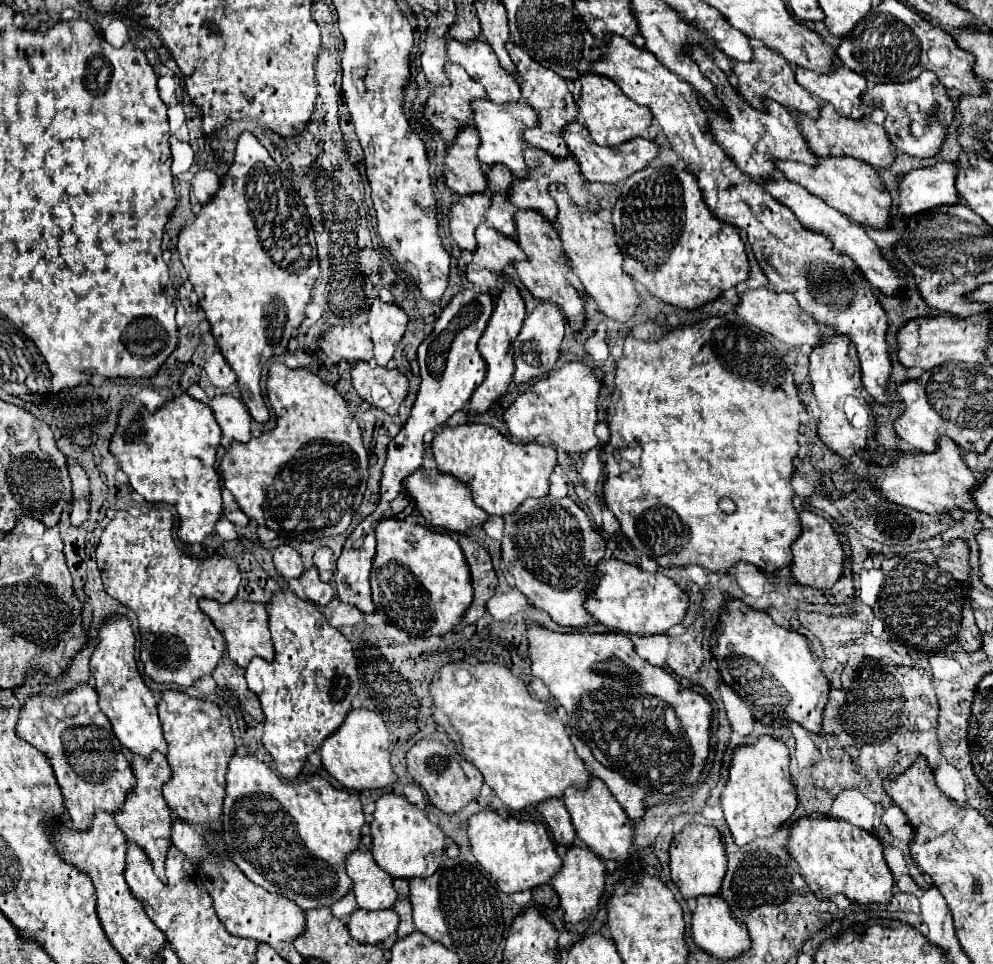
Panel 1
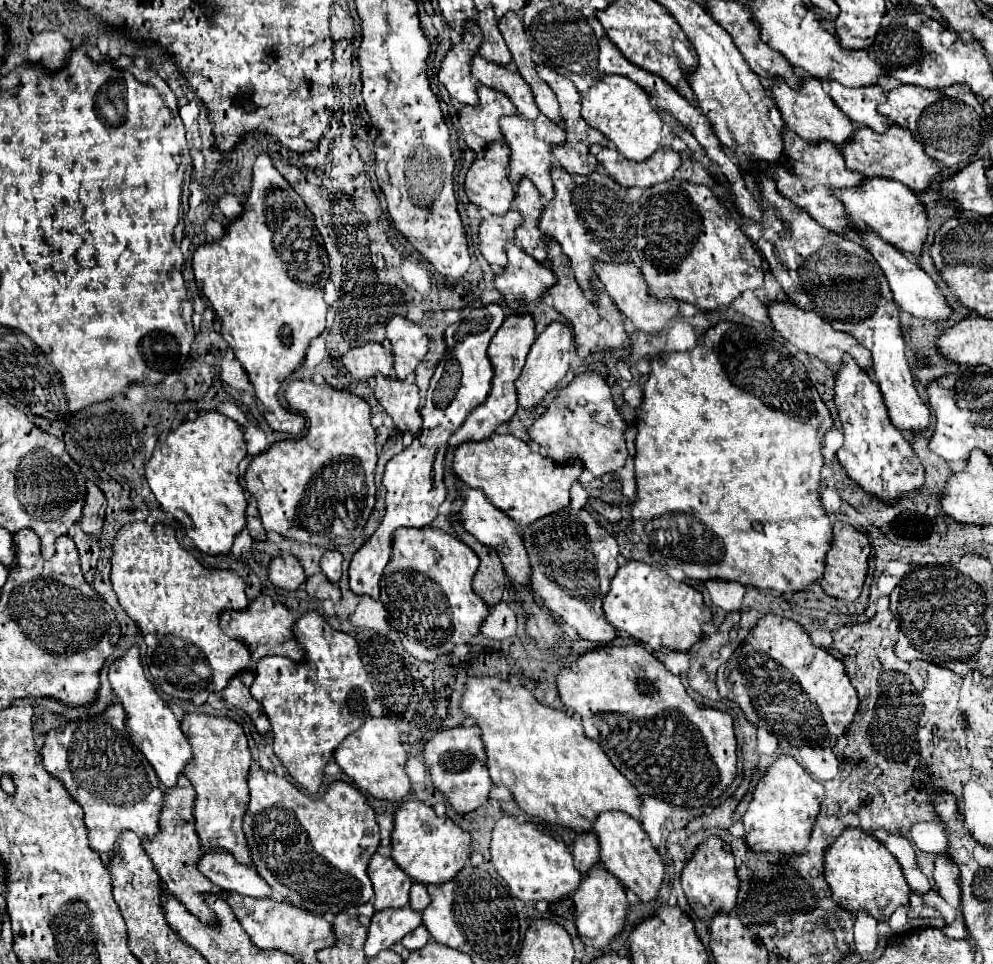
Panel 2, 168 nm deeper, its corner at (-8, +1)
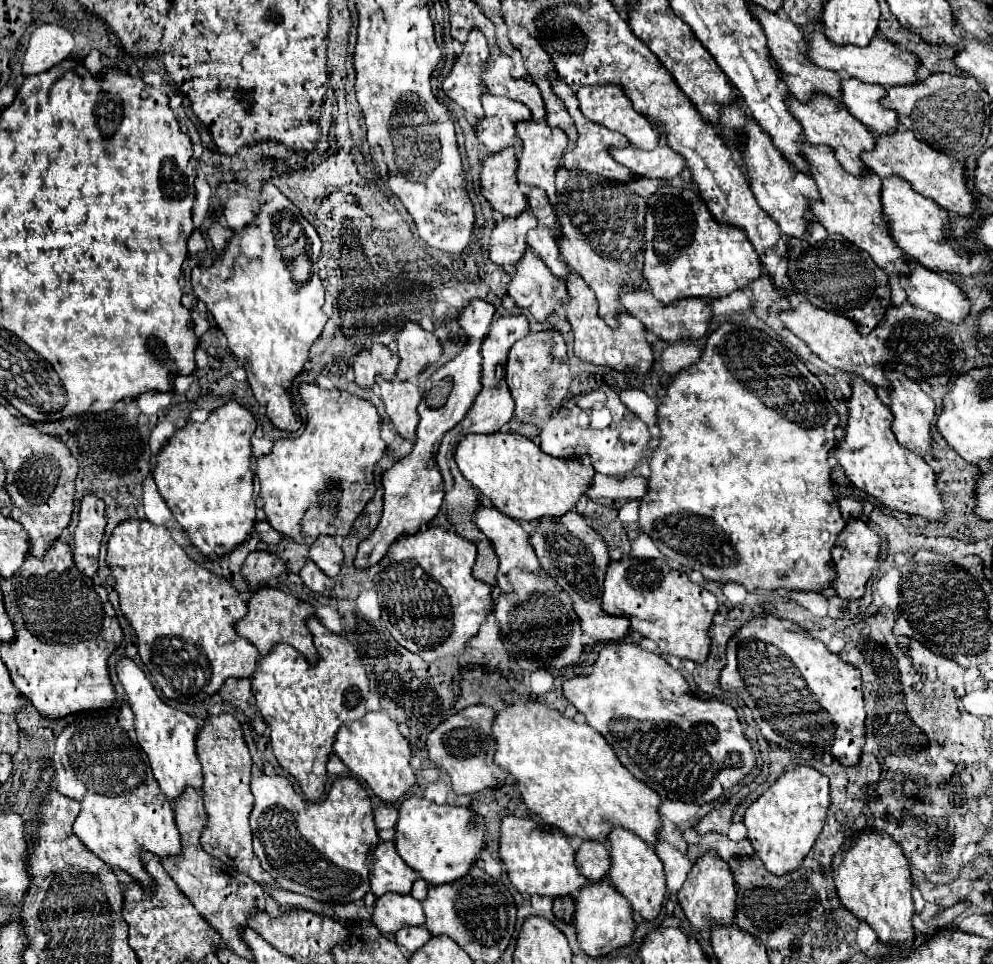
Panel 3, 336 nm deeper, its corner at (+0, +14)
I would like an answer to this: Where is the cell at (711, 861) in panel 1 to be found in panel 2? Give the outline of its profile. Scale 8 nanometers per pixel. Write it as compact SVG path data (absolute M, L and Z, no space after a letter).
M709 838L703 846L699 846L693 854L693 858L687 862L681 874L683 892L687 896L689 906L701 920L711 920L715 914L731 912L737 904L737 892L739 892L739 878L735 874L733 854L727 850L727 846L719 838Z

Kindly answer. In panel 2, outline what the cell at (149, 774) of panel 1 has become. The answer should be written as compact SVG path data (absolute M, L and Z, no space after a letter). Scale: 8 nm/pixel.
M181 776L175 788L165 790L165 806L161 812L161 832L151 842L143 842L143 846L149 854L149 858L153 860L155 870L159 872L167 892L173 894L201 922L217 924L217 918L203 896L217 894L217 896L227 900L227 892L221 890L219 886L215 886L213 882L209 882L197 868L197 864L203 856L203 848L201 848L201 842L197 838L197 830L195 830L193 806L195 806L195 788L191 786L191 782L185 776Z

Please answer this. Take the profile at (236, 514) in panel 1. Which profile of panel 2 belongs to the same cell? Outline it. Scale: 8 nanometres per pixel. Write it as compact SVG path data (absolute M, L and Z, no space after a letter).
M249 516L247 530L249 530L249 534L251 534L255 540L267 540L267 532L265 532L265 528L263 528L263 524L261 524L259 518L251 518L251 516Z

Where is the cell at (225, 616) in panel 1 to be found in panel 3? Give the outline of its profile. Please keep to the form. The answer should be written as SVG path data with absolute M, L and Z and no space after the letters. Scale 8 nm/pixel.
M261 587L255 593L251 593L251 599L247 603L247 615L235 623L235 629L241 637L249 639L261 655L269 653L269 649L275 643L287 643L295 647L299 653L303 653L309 661L317 661L317 651L313 647L313 637L309 629L305 629L305 617L315 615L313 607L293 595L287 595L273 587Z

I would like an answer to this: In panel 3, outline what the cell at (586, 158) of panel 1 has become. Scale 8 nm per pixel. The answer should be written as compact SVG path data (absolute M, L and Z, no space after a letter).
M663 139L663 147L659 143L653 151L643 151L643 149L633 149L633 147L621 147L613 151L617 151L617 153L611 153L611 155L617 155L617 163L625 165L627 169L631 169L635 175L641 175L641 177L669 181L675 175L679 175L685 165L683 157L677 155L667 145L665 139Z

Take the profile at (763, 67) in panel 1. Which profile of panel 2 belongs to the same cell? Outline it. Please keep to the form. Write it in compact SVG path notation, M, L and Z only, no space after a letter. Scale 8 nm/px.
M805 78L801 82L799 90L789 88L783 80L775 80L773 86L769 88L785 124L789 130L799 134L803 140L809 142L833 142L837 146L849 142L855 136L857 126L837 108L837 104L829 98L829 94L821 88L821 82L817 78Z

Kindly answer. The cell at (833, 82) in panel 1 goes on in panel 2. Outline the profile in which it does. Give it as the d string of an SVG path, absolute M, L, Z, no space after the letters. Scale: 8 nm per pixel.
M831 82L831 98L857 126L865 126L875 132L889 130L891 120L877 112L877 106L887 98L881 86L847 88L839 82Z

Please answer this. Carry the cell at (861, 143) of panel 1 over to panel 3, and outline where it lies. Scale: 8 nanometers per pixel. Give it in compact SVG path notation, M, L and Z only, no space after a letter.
M895 129L891 133L879 133L875 137L875 149L861 153L861 161L873 173L877 173L881 179L889 177L889 175L903 177L905 181L911 183L911 187L917 193L933 199L937 205L941 205L947 211L953 211L957 215L963 215L963 213L969 215L973 211L973 195L965 187L963 163L947 157L943 151L929 147L925 141L919 141L907 129Z

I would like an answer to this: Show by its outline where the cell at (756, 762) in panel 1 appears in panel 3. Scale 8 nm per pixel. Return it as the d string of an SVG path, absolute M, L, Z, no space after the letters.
M795 765L795 769L785 769L777 781L747 807L743 817L747 839L767 871L783 875L801 865L803 855L809 853L823 829L829 801L829 779L811 765Z

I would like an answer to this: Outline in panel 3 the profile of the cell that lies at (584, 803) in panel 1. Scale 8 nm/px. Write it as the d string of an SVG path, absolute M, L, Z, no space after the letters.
M613 827L609 833L609 847L611 847L611 869L609 879L611 883L625 895L635 911L641 913L643 919L655 919L661 911L661 903L665 897L665 871L663 863L655 855L649 843L645 843L639 835L633 835L629 829Z

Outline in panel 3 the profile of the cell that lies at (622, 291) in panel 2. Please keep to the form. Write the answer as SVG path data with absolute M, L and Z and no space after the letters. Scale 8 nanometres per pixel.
M633 289L633 291L621 291L621 305L633 315L637 317L647 331L655 333L659 339L665 339L667 343L687 343L687 341L695 341L699 337L705 335L707 331L707 323L711 319L711 311L709 305L703 299L679 299L673 301L671 305L663 305L659 299L655 299L649 291L645 289Z

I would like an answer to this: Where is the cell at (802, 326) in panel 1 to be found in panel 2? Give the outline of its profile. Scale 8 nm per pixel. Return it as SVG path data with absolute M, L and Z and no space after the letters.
M773 302L769 306L769 318L773 322L773 328L785 338L789 340L793 346L797 346L799 350L817 356L819 360L827 362L827 364L835 364L839 366L843 362L843 354L849 354L863 370L871 372L871 358L869 358L869 350L865 350L857 340L853 340L853 336L845 334L845 332L837 332L833 330L825 320L821 320L813 310L805 312L793 304L787 302Z

